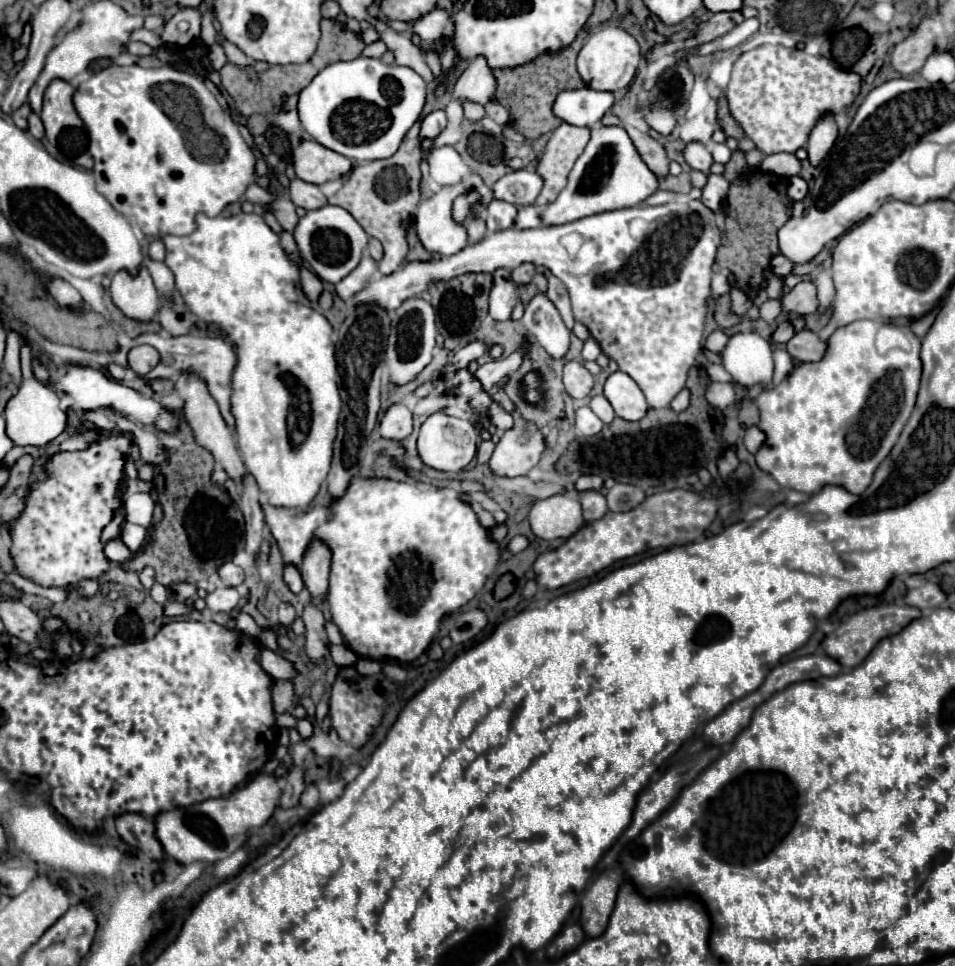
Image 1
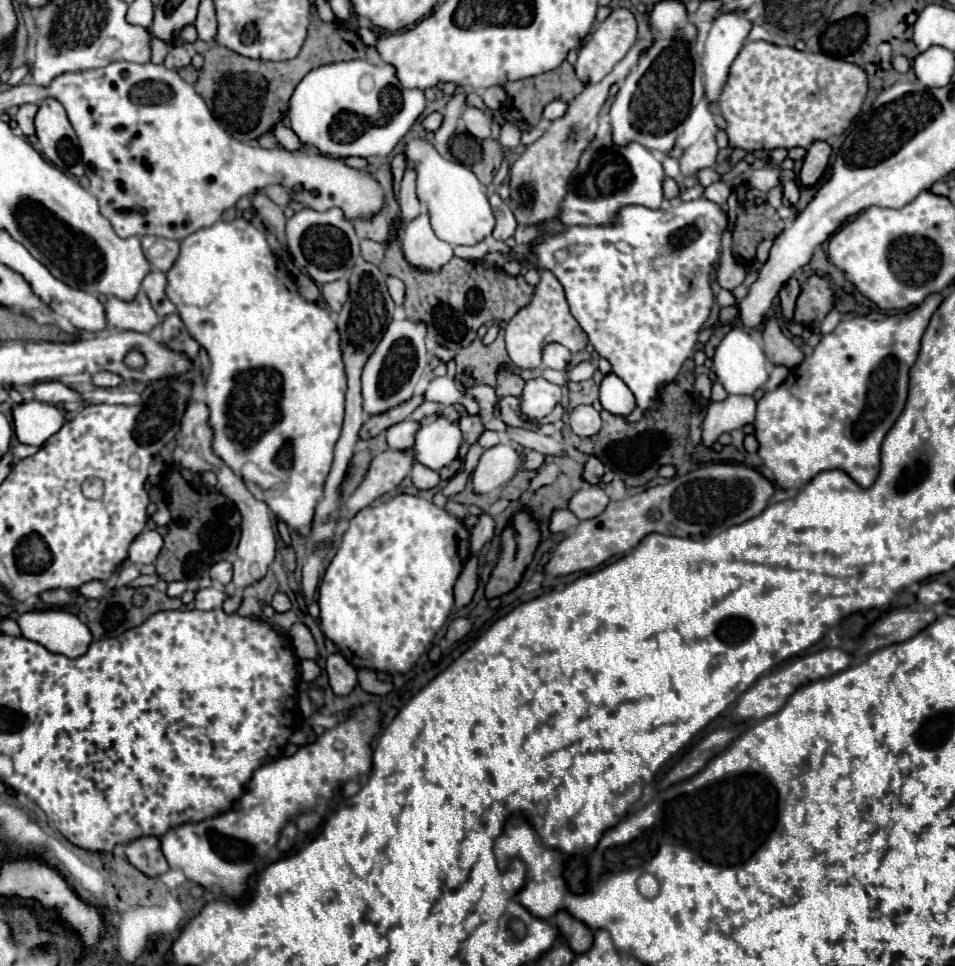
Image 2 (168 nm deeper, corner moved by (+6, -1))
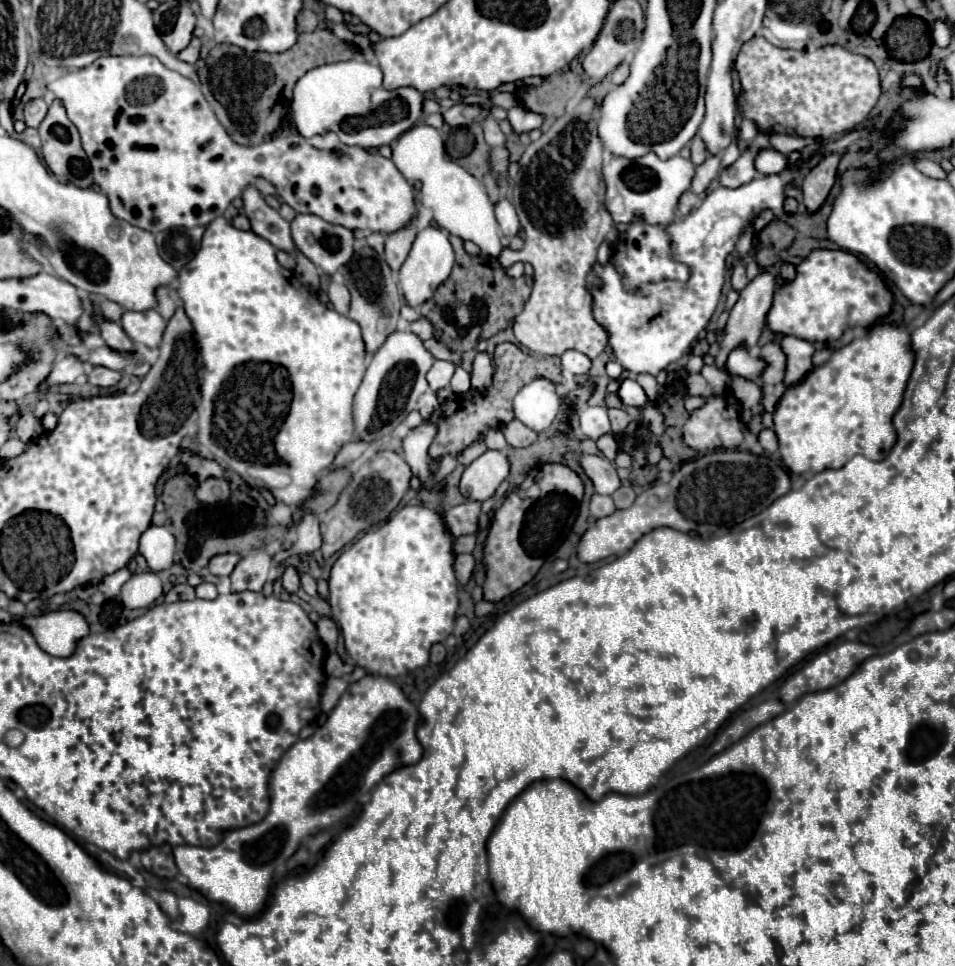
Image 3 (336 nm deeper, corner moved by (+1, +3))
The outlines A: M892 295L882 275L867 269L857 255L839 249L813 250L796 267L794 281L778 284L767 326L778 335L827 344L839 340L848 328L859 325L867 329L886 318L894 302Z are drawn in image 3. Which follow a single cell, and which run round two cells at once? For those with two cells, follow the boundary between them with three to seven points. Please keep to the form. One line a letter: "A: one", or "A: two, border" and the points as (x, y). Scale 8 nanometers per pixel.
A: one

